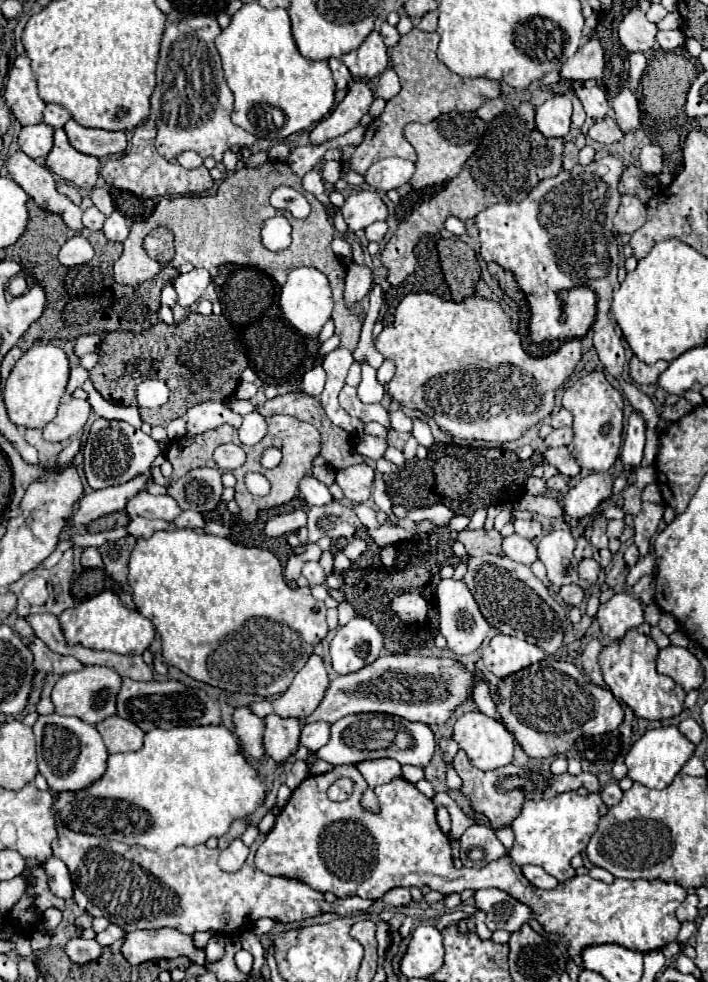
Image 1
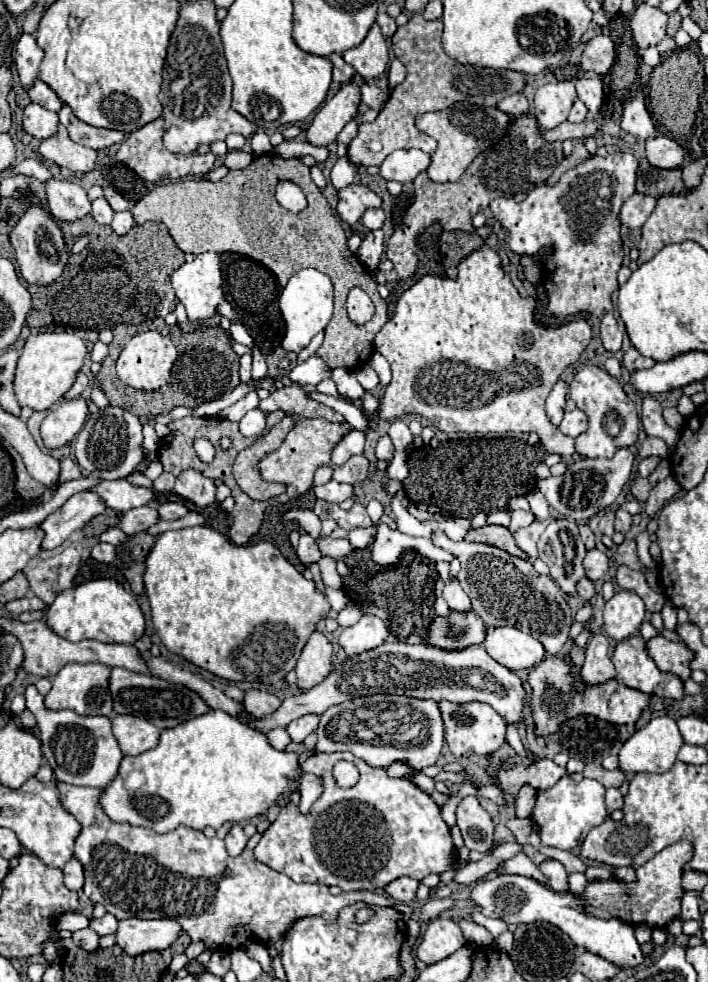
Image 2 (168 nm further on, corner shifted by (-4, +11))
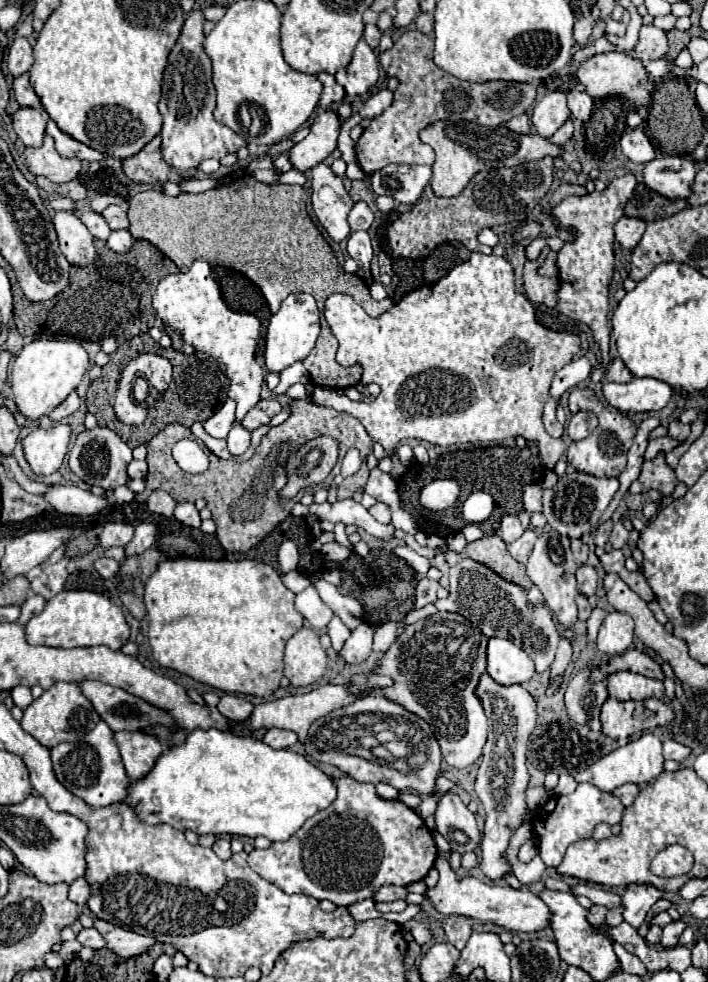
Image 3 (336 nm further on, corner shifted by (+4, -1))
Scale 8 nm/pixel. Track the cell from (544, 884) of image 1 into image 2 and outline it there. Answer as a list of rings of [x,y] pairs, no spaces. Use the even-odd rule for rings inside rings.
[[[545,860],[539,870],[543,872],[543,876],[547,878],[547,882],[551,884],[551,890],[557,890],[557,892],[563,892],[563,890],[569,890],[569,882],[567,882],[567,872],[563,868],[561,862],[557,860]]]

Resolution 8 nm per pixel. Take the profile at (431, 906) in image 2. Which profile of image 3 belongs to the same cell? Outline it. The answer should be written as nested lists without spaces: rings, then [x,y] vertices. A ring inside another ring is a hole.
[[[451,914],[451,916],[443,918],[443,930],[445,930],[447,940],[451,944],[455,944],[457,950],[461,950],[471,936],[471,920],[467,916]]]

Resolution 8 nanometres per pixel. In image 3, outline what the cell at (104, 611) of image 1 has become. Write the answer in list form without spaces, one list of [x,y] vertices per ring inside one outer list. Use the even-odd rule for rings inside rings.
[[[63,590],[51,598],[43,612],[33,616],[25,626],[29,644],[43,644],[53,648],[85,648],[85,646],[109,646],[111,650],[121,650],[129,642],[131,630],[119,606],[115,606],[107,596],[89,590]]]

